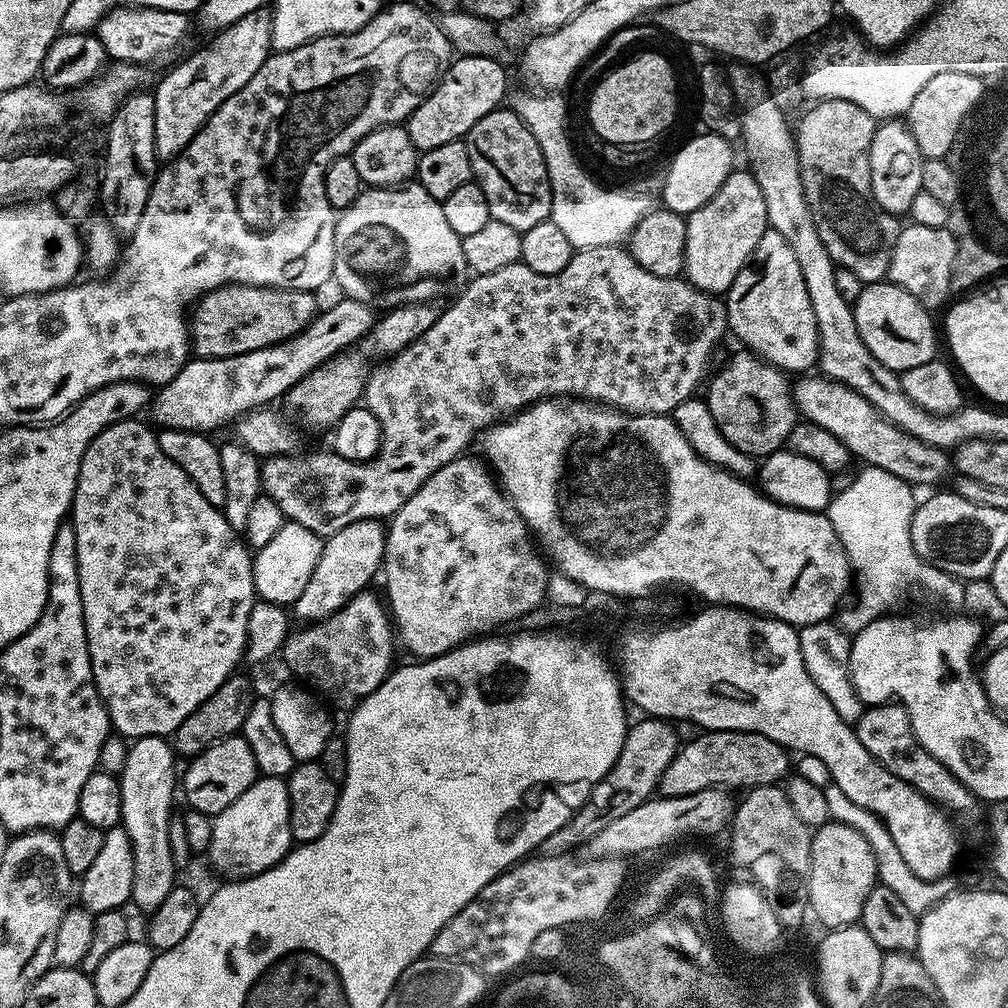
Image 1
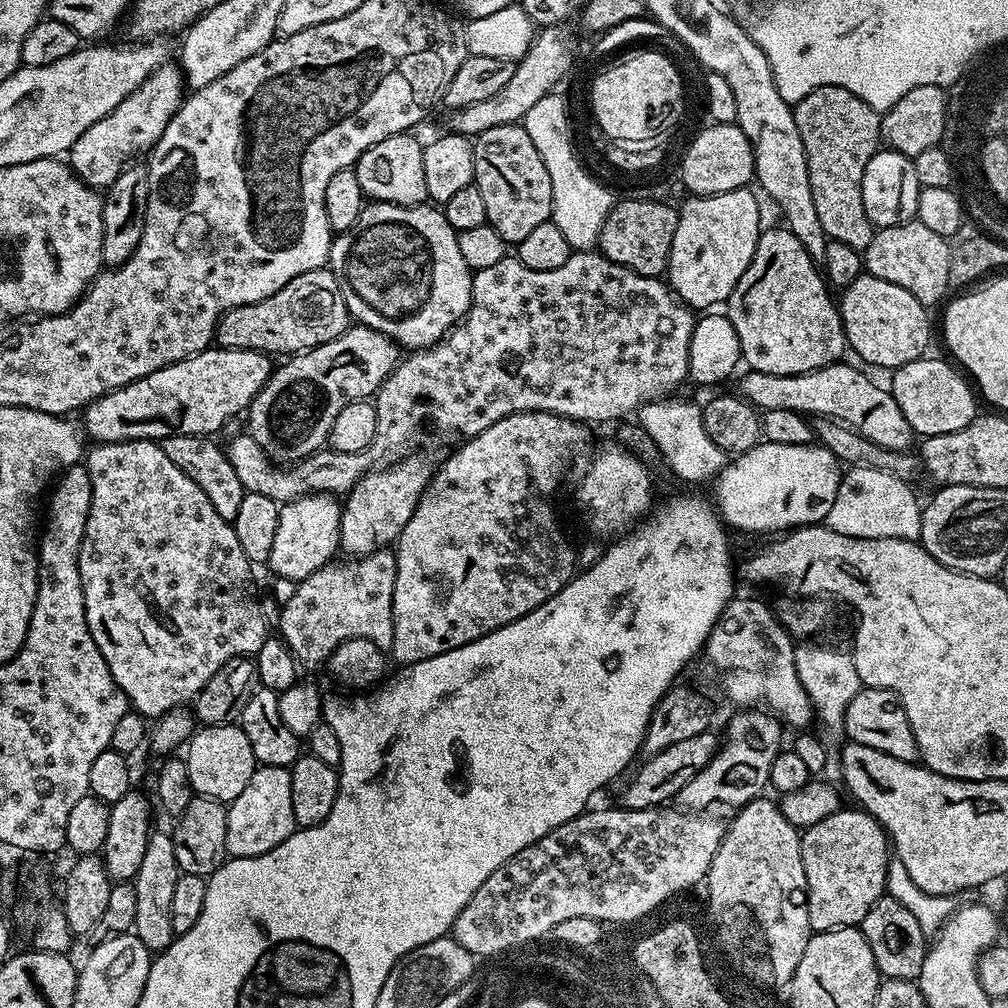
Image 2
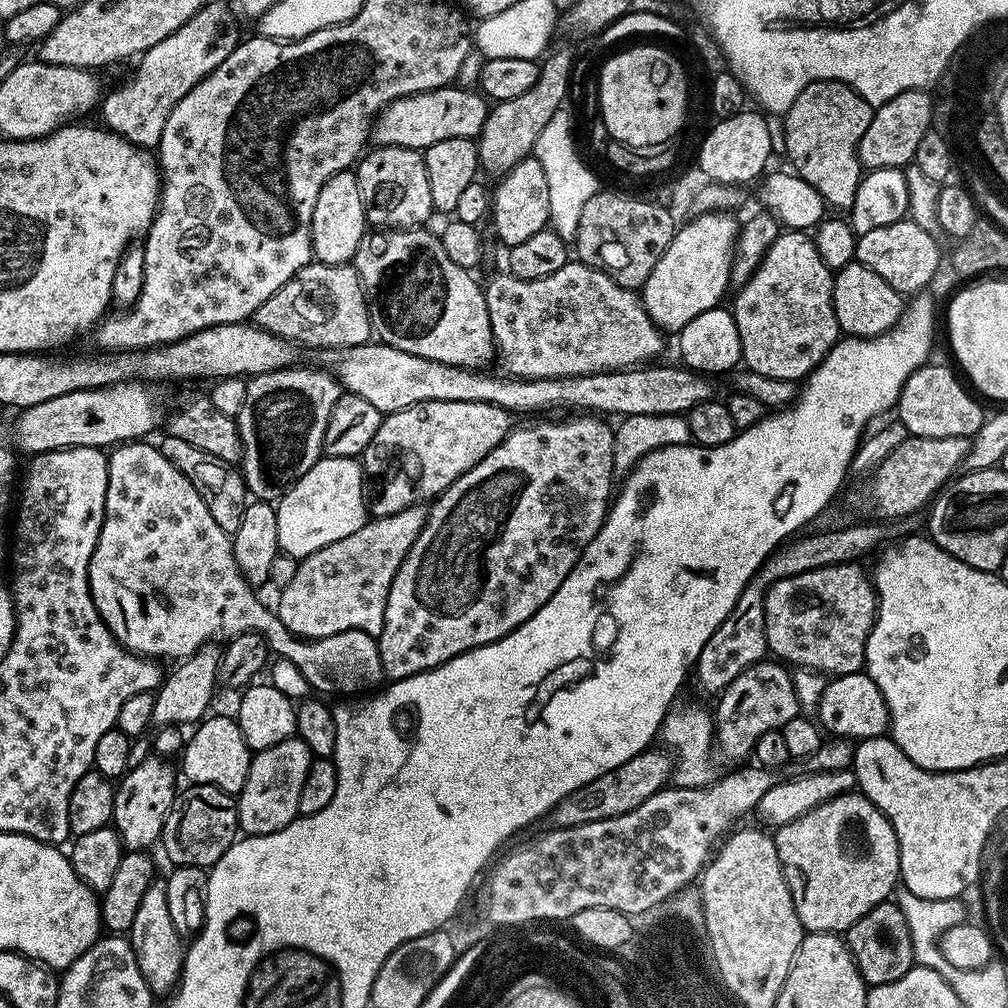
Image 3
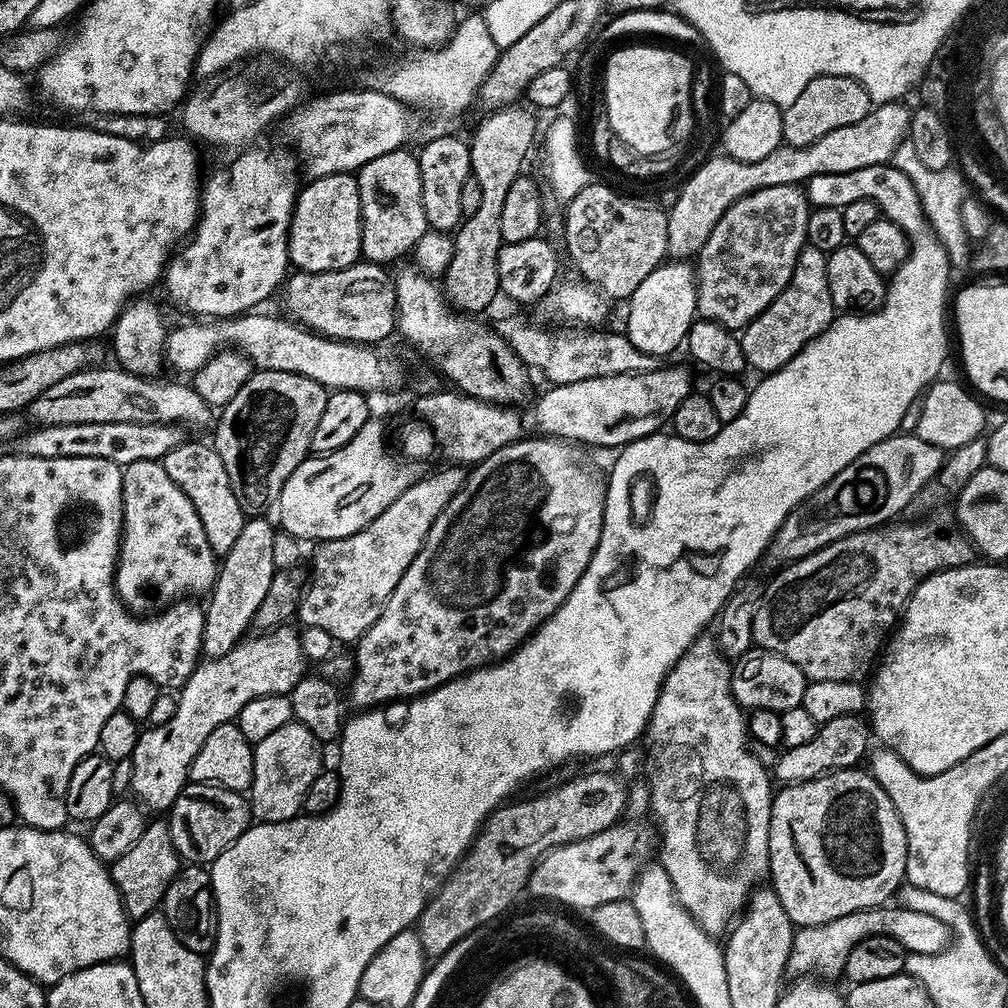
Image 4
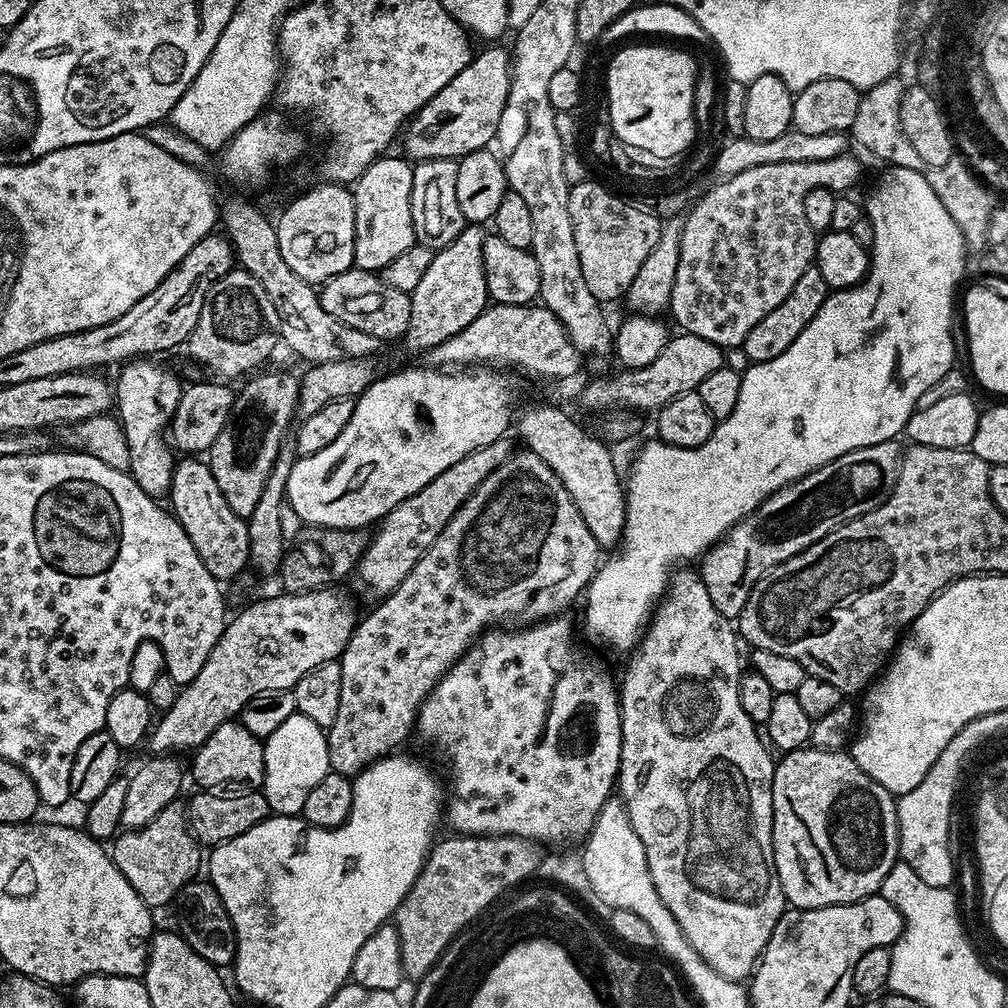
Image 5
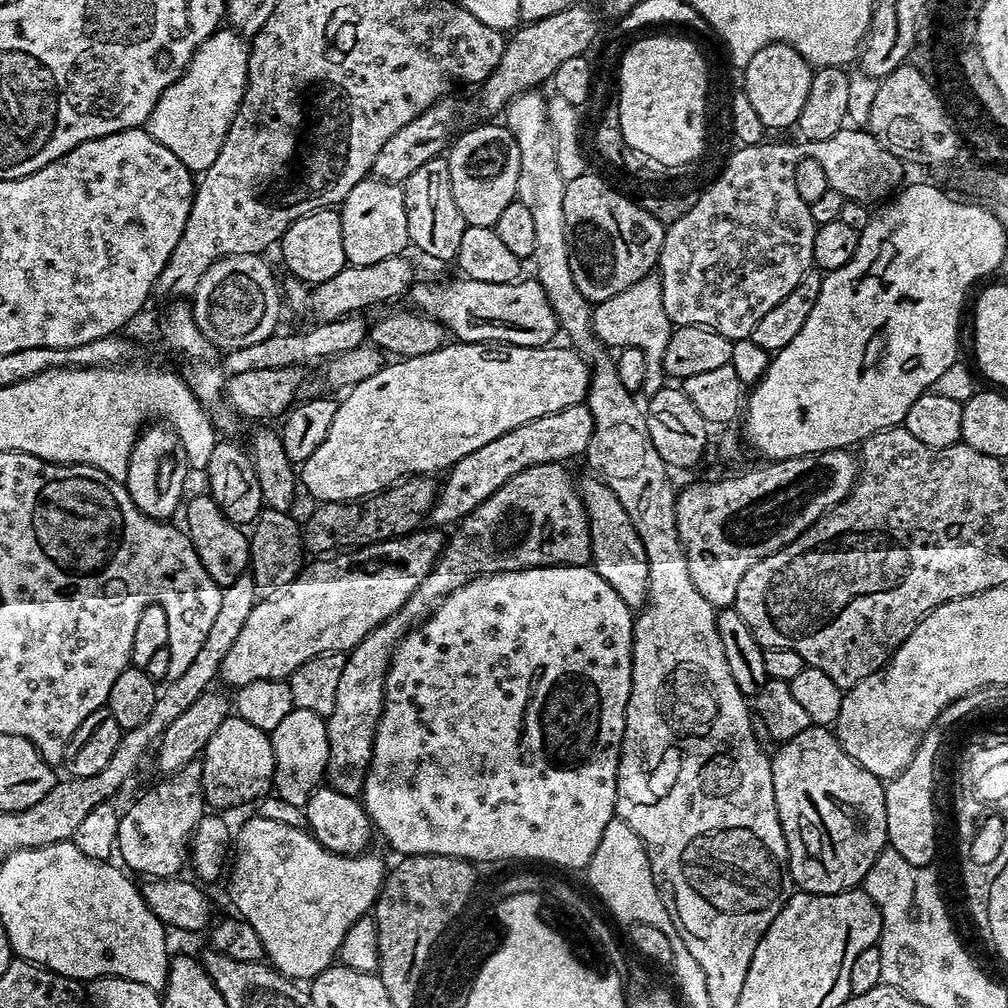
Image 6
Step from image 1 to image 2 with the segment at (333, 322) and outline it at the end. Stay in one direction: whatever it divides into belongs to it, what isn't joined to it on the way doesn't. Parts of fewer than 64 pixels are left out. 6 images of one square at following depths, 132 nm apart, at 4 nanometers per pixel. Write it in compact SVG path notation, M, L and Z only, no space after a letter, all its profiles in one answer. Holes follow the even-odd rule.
M209 346L203 352L195 353L160 370L154 370L149 376L138 378L137 381L97 397L83 409L83 431L89 437L92 435L93 441L101 444L113 444L119 440L162 442L167 436L174 434L211 437L221 431L228 419L240 416L250 407L264 383L272 377L274 371L272 360L273 357L267 352L249 348Z

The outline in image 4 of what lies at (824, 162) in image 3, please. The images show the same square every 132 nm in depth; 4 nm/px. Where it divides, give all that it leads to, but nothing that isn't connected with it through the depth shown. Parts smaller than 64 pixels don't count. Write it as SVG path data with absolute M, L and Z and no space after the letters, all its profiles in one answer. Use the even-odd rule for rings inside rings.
M819 76L814 78L790 102L790 106L783 109L782 134L784 143L790 146L810 146L822 138L822 134L830 134L830 130L838 130L838 126L850 126L850 122L862 122L866 114L872 111L874 105L870 94L857 80L849 76Z

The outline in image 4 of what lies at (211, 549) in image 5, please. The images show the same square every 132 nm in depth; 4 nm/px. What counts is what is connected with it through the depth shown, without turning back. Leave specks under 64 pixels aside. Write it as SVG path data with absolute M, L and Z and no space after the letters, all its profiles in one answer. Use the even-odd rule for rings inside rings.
M185 442L170 450L170 454L164 456L162 463L166 474L174 478L174 486L178 486L178 490L182 490L186 498L190 498L194 510L198 510L202 530L206 530L206 542L210 542L217 557L223 558L237 541L245 524L246 514L238 498L234 498L226 466L222 466L222 458L216 453L215 447L211 443Z

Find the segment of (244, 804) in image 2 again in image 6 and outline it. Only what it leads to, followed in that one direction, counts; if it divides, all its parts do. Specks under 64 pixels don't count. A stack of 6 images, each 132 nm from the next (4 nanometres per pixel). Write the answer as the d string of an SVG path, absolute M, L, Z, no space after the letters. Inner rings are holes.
M293 707L292 712L286 714L286 718L282 718L282 722L278 722L278 726L270 735L272 749L274 750L274 762L276 763L275 795L286 798L286 802L290 802L293 806L303 808L312 791L321 787L328 771L328 725L325 717L314 714L310 710Z

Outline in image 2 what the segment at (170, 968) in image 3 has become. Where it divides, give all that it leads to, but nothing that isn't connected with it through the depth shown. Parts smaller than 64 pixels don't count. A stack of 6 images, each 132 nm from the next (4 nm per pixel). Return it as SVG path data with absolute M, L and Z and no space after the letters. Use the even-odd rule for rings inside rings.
M153 831L148 837L146 854L134 881L138 894L138 914L134 914L134 935L148 947L149 953L159 954L171 946L178 933L170 926L170 905L174 898L174 886L182 875L174 858L174 842L167 831Z

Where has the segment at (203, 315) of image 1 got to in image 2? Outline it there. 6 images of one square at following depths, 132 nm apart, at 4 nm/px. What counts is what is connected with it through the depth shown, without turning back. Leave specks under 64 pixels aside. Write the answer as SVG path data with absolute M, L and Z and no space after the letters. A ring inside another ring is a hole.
M325 266L310 270L306 274L298 274L298 278L286 282L286 286L282 286L282 290L270 294L270 298L262 298L262 302L250 302L246 306L238 306L224 313L216 322L214 340L222 348L249 348L269 354L277 354L276 352L299 354L338 338L349 326L348 307L346 298L342 298L340 283L331 267Z

